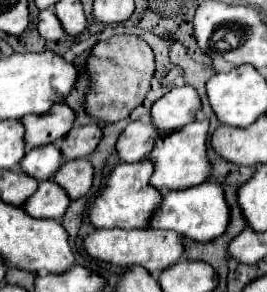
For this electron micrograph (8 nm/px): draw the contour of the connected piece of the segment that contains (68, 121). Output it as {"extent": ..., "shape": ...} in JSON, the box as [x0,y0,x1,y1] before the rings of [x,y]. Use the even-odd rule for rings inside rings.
{"extent":[23,102,75,148],"shape":[[[65,102],[53,104],[53,108],[41,116],[23,116],[25,126],[25,144],[37,148],[41,144],[61,142],[75,124],[75,112]]]}

